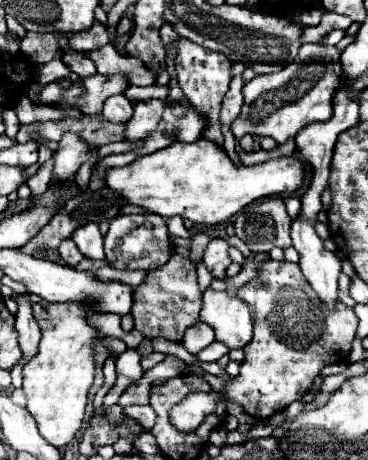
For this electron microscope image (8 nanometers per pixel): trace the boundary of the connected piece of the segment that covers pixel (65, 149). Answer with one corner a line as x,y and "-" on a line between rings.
64,133
62,141
58,143
58,151
54,153
54,173
52,179
68,179
74,177
78,167
86,161
90,161
90,157
100,155
106,157
110,153
126,153
135,151
143,147
144,139
136,142
122,141
105,145
90,145
86,143
78,133

